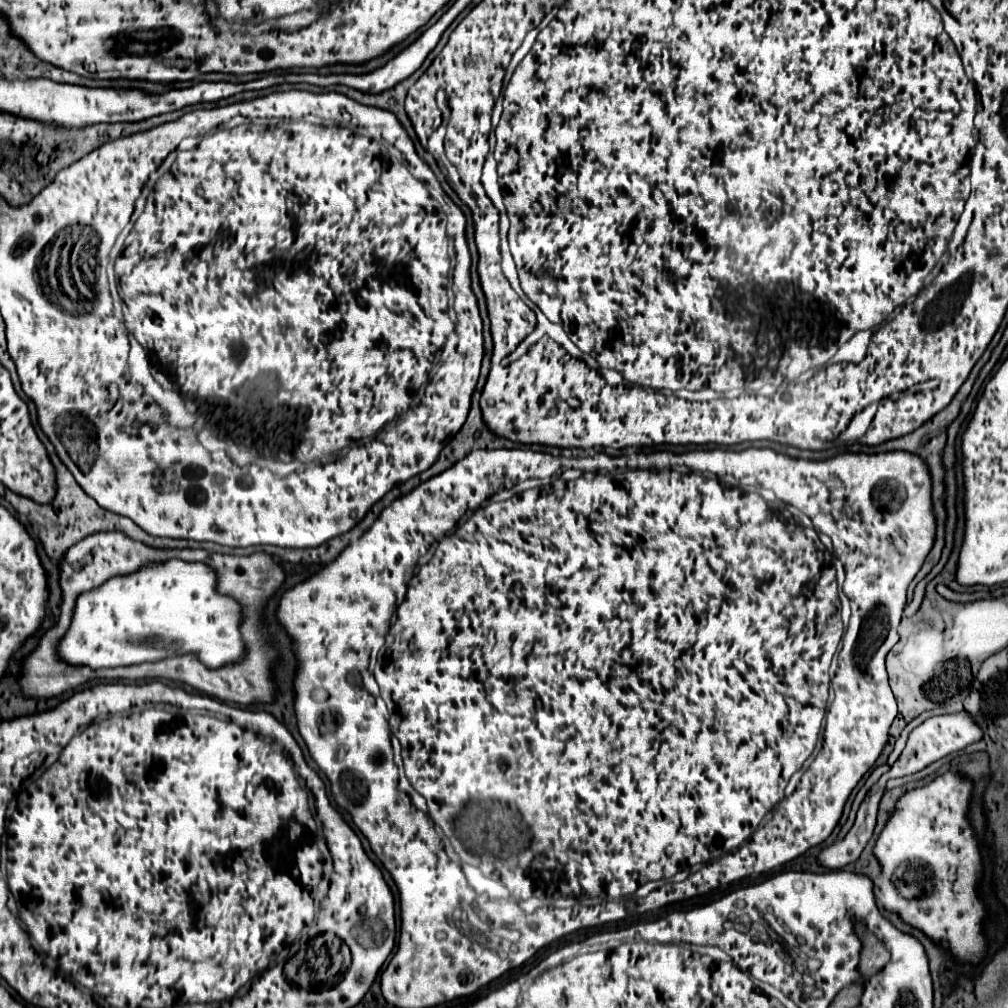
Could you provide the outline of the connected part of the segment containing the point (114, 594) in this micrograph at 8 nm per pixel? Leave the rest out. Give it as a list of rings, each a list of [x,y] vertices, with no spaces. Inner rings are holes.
[[[172,559],[164,565],[148,565],[134,575],[108,579],[98,589],[92,589],[78,597],[72,625],[58,645],[58,653],[72,665],[88,665],[92,669],[134,665],[146,661],[160,661],[172,655],[196,653],[198,659],[216,669],[230,661],[240,661],[244,643],[240,639],[240,607],[230,597],[222,597],[214,591],[216,575],[202,563],[184,563]]]

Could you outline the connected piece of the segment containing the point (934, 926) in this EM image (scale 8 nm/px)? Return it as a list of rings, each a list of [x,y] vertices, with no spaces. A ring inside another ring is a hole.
[[[944,773],[932,783],[908,791],[896,805],[882,835],[876,841],[874,853],[882,863],[882,895],[880,903],[896,911],[906,923],[924,931],[934,941],[946,941],[960,961],[978,963],[986,953],[982,933],[984,909],[976,895],[976,885],[982,875],[982,861],[978,843],[966,821],[972,783],[958,773]],[[908,861],[924,861],[932,867],[934,887],[920,899],[906,899],[900,895],[892,877],[894,871]]]

